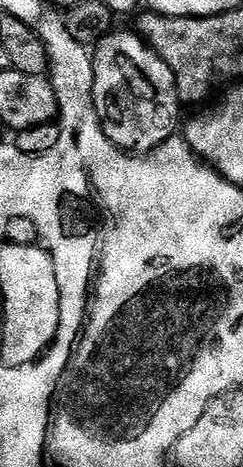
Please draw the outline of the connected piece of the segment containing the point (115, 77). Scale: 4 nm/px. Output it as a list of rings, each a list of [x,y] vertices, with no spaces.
[[[132,29],[113,30],[96,43],[92,64],[94,105],[106,137],[115,147],[129,153],[147,153],[177,134],[182,104],[176,95],[176,78],[146,39]]]

